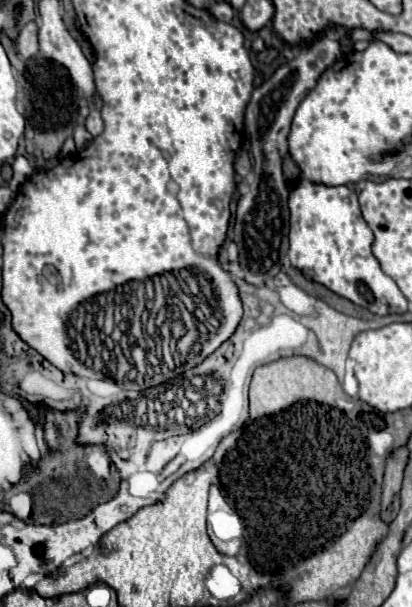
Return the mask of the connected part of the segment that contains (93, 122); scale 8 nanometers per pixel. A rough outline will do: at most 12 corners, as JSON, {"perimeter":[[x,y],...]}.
{"perimeter":[[94,107],[84,121],[92,137],[100,135],[104,125],[100,111]]}

